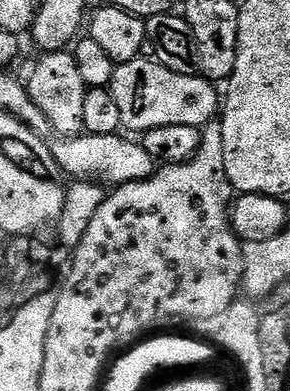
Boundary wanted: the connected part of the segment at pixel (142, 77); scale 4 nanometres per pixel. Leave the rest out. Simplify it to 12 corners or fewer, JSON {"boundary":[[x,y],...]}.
{"boundary":[[150,56],[117,63],[108,89],[138,136],[205,128],[215,83]]}

